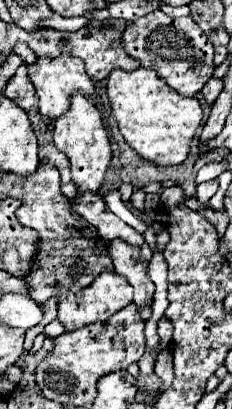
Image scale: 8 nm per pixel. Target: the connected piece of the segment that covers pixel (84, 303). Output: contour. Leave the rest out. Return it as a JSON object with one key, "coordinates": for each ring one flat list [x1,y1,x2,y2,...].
{"coordinates":[[103,271,95,277,95,281,89,287,81,289,77,295,71,291,67,295,59,295,59,321,65,325,67,331,73,331,111,317,113,313,127,307,131,301,133,301,133,287,127,283,127,279,115,275,113,271]]}

